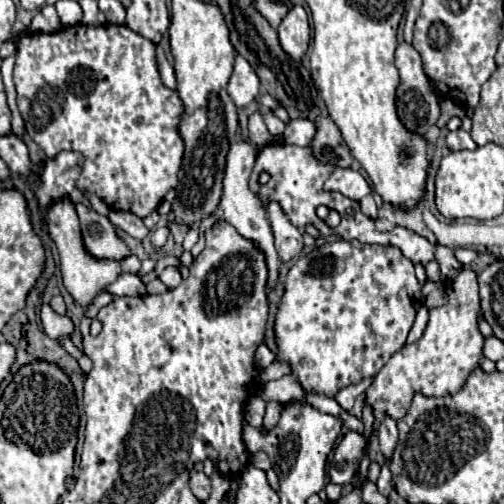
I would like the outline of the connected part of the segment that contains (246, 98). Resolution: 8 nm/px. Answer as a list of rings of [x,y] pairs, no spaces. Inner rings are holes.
[[[241,56],[235,58],[235,70],[227,84],[227,94],[231,96],[237,108],[249,106],[259,94],[259,78],[255,70],[249,66],[249,62]]]

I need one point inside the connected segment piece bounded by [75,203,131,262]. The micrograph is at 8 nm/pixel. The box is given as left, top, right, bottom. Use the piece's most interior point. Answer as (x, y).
(101, 241)

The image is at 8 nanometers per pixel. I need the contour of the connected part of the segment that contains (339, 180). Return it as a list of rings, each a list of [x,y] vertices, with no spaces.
[[[335,168],[335,172],[325,182],[325,190],[341,192],[351,200],[361,200],[363,196],[371,194],[367,180],[357,170],[351,168]]]

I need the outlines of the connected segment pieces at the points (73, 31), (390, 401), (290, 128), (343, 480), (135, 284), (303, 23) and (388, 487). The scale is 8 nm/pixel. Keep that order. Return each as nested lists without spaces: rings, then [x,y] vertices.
[[[77,24],[53,34],[31,32],[19,42],[13,82],[25,128],[41,150],[49,158],[61,150],[79,150],[85,156],[85,168],[77,180],[79,190],[95,192],[113,210],[129,210],[145,218],[177,186],[185,152],[185,142],[179,134],[185,108],[179,94],[161,82],[157,46],[151,40],[137,36],[127,26],[113,24],[95,28]]]
[[[461,270],[459,276],[447,284],[449,302],[441,308],[429,310],[429,324],[421,340],[415,344],[405,344],[391,360],[379,370],[375,382],[367,388],[367,402],[373,404],[377,422],[385,414],[399,420],[405,416],[413,392],[425,396],[447,396],[461,390],[469,372],[479,366],[483,336],[477,328],[479,316],[479,286],[477,274],[473,270]]]
[[[291,120],[285,128],[285,140],[289,144],[297,144],[297,146],[307,146],[313,136],[317,134],[317,126],[311,120]]]
[[[347,432],[339,446],[333,452],[333,462],[329,464],[329,480],[333,484],[349,484],[353,474],[359,468],[359,460],[363,456],[365,438],[357,432]]]
[[[123,272],[103,292],[115,294],[115,296],[141,296],[141,294],[145,294],[145,286],[143,286],[143,282],[141,282],[139,276],[133,276],[129,272]]]
[[[293,6],[287,16],[283,18],[279,26],[279,42],[281,48],[293,56],[293,60],[301,60],[303,54],[307,52],[311,40],[311,30],[309,30],[309,16],[303,6]]]
[[[386,461],[381,467],[380,476],[376,482],[376,486],[379,492],[386,497],[390,494],[393,488],[392,474],[389,469],[388,461]]]

